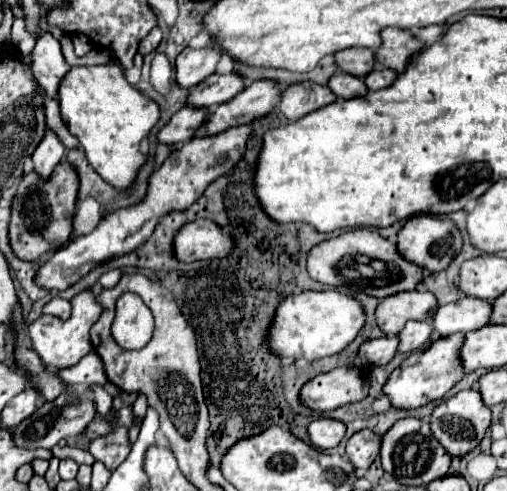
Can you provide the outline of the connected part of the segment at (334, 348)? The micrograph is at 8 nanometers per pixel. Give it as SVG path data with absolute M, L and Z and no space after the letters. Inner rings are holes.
M326 289L326 291L302 291L286 297L276 309L276 317L270 329L270 347L280 357L316 361L348 347L366 323L366 313L358 299L352 295Z

